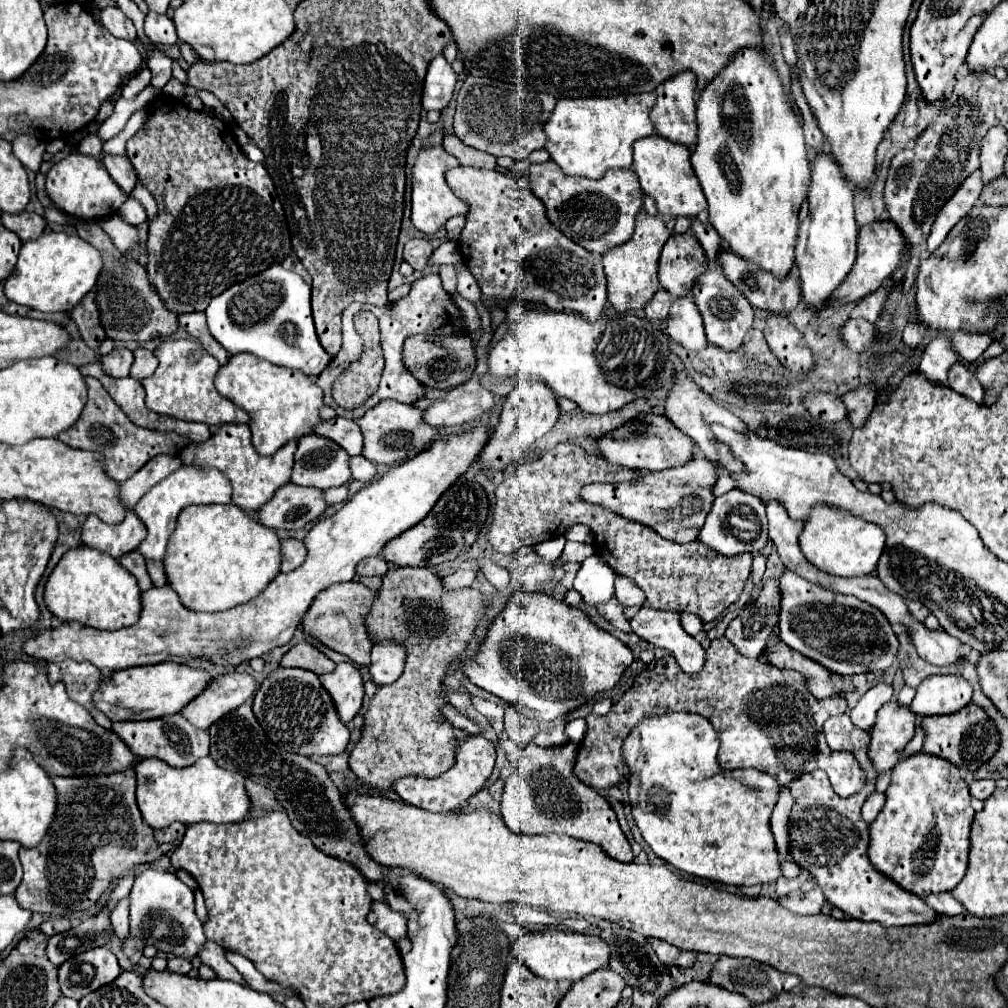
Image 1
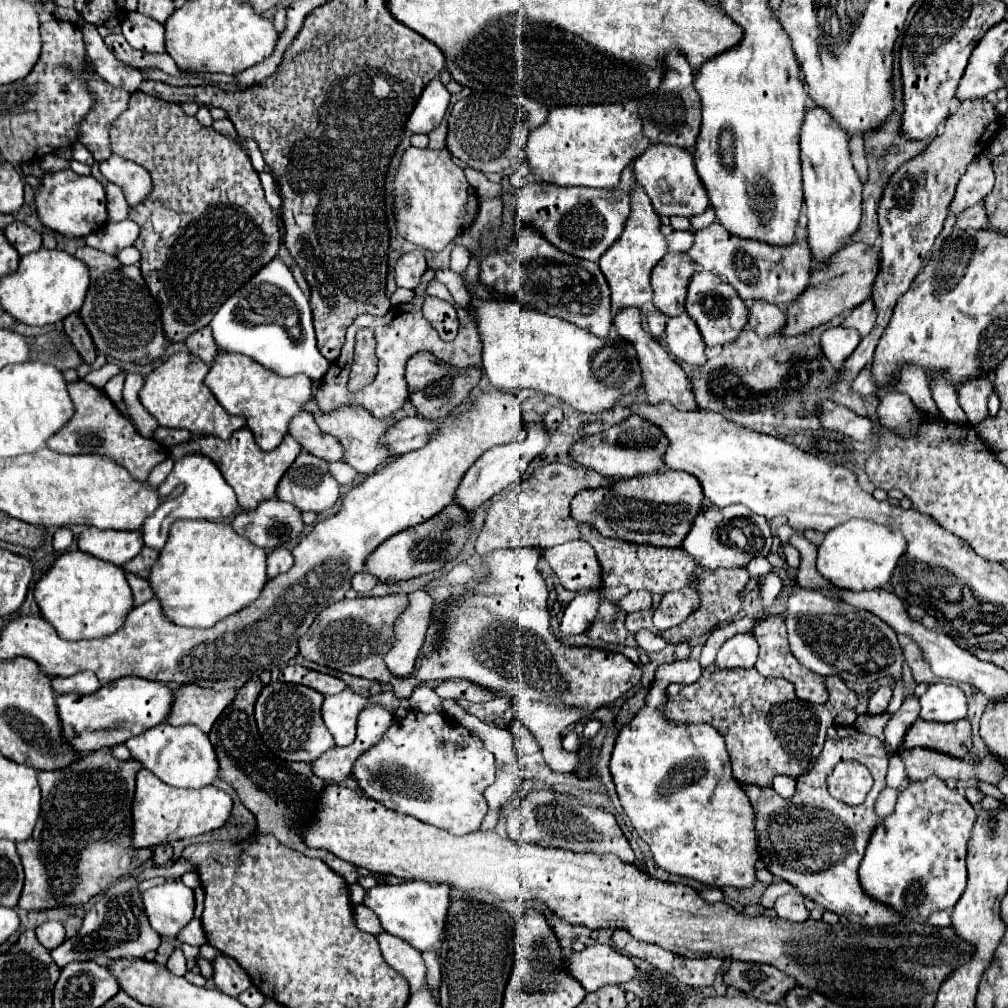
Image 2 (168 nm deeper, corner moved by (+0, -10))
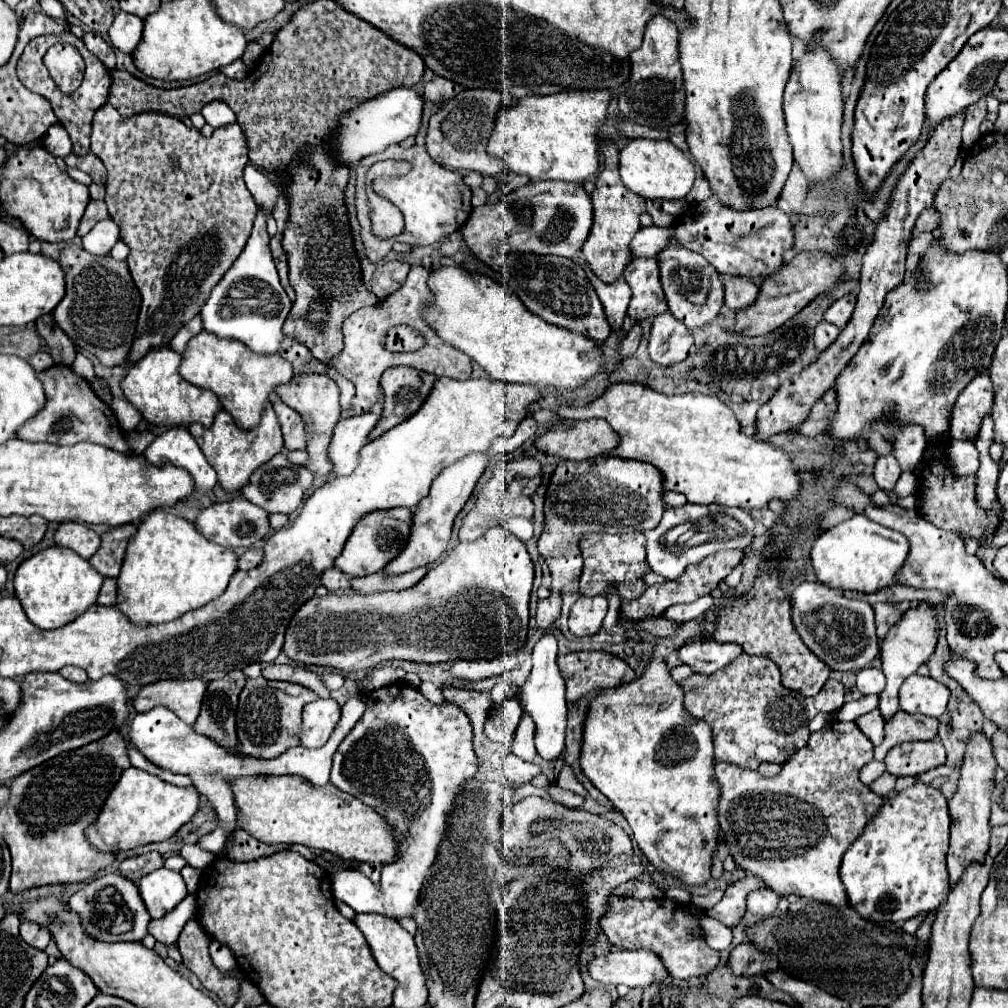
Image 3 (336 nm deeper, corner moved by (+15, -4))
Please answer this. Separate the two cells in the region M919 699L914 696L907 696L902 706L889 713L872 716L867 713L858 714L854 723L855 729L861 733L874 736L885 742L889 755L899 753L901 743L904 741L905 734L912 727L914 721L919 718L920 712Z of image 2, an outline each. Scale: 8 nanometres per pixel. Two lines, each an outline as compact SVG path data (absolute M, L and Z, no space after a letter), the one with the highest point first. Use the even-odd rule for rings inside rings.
M907 696L902 706L890 714L890 719L883 729L885 744L889 755L899 753L901 743L904 741L905 734L912 727L914 721L919 718L920 712L919 699L914 696Z
M867 713L858 714L858 718L854 723L855 729L858 729L861 733L866 733L866 735L874 736L880 739L880 741L885 742L885 737L883 735L883 729L887 725L887 721L890 719L889 713L872 716Z

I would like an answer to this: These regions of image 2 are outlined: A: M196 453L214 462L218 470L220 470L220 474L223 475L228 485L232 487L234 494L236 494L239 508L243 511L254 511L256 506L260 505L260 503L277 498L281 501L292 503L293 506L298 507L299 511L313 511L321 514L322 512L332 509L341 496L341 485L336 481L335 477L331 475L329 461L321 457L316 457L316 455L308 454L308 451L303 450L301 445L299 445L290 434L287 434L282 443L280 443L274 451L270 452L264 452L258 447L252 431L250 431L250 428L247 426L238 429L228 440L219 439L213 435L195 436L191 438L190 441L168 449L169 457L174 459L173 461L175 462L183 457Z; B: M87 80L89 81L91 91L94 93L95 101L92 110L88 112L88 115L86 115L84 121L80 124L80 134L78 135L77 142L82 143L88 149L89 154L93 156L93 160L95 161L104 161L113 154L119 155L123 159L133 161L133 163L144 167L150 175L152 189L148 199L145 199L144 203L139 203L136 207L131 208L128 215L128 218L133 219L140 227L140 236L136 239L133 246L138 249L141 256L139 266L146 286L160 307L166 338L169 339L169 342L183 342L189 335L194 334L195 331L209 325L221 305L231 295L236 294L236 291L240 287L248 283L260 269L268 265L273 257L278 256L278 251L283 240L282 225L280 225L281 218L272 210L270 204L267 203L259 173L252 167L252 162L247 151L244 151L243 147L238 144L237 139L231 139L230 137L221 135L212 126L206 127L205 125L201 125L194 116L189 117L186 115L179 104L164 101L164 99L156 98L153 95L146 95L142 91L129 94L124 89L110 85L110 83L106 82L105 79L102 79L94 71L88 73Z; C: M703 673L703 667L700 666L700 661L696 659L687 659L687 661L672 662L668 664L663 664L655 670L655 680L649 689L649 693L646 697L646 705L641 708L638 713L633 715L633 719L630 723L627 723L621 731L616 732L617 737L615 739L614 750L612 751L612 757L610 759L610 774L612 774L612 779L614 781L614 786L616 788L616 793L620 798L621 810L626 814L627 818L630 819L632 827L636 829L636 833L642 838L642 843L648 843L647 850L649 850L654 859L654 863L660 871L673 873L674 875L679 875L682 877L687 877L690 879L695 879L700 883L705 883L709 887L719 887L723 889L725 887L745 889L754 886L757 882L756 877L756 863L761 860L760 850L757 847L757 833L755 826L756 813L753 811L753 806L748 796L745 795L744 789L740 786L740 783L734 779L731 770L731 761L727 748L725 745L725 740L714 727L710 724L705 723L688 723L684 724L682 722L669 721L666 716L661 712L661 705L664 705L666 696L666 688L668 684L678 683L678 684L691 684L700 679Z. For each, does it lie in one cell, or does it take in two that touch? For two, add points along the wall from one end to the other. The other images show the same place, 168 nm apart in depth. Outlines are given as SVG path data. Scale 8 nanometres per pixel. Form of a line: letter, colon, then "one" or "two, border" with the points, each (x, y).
A: two, border (302, 449), (281, 476), (275, 492), (276, 497)
B: two, border (130, 94), (127, 107), (111, 123), (109, 128), (109, 142), (113, 153)
C: one

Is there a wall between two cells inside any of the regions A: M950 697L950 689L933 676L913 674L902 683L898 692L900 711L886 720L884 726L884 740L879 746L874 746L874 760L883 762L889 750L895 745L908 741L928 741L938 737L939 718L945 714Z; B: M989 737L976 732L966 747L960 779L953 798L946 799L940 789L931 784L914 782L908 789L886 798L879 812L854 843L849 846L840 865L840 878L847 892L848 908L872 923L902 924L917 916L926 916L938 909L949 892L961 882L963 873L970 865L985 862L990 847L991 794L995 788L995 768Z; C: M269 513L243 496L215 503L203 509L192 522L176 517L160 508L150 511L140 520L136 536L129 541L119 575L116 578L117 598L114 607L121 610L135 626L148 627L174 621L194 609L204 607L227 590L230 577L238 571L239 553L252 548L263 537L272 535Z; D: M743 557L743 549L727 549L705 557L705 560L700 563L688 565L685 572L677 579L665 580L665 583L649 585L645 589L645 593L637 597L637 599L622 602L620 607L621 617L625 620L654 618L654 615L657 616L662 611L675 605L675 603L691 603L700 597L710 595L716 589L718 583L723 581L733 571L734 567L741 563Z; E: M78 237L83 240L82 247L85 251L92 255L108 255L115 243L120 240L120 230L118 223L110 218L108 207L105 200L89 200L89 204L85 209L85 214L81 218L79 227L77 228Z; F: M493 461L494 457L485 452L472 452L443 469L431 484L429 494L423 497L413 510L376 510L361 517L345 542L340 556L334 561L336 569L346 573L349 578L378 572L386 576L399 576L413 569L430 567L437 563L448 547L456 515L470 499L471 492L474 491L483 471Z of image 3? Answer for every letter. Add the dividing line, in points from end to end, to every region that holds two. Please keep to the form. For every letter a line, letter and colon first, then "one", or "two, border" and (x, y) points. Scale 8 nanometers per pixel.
A: two, border (900, 710), (919, 713), (938, 718)
B: two, border (948, 799), (947, 812), (950, 819), (950, 834), (945, 854), (945, 871), (951, 888)
C: two, border (192, 522), (200, 533), (209, 540), (222, 546), (229, 546), (237, 551)
D: one
E: two, border (109, 218), (105, 217), (99, 220), (81, 237)
F: two, border (412, 510), (411, 527), (404, 547), (382, 571)

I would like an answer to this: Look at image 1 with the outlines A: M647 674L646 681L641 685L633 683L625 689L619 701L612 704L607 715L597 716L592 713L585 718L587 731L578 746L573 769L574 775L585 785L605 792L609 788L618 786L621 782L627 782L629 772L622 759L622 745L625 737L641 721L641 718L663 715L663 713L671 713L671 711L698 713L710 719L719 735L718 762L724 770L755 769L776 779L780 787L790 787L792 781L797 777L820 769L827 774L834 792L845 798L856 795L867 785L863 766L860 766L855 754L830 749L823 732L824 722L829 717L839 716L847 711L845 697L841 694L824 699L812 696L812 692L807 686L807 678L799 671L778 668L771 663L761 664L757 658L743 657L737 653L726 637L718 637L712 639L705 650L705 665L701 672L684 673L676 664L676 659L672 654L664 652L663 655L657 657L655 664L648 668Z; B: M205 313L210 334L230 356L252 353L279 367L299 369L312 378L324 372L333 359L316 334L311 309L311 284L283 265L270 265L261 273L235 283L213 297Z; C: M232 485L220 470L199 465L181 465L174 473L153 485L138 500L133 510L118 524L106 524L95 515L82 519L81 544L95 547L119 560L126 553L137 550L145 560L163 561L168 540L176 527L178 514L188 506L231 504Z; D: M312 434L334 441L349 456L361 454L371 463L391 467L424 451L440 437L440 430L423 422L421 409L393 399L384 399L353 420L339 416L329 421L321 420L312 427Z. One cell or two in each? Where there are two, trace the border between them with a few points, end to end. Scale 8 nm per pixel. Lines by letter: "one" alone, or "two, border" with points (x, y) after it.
A: one
B: one
C: two, border (133, 510), (133, 513), (146, 530), (146, 534), (139, 543), (137, 550)
D: two, border (353, 420), (363, 437), (361, 453)

